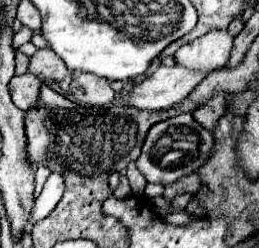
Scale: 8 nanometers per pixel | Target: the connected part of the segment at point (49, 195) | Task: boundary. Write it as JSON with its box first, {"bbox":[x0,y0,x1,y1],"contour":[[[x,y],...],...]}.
{"bbox":[29,174,65,226],"contour":[[[51,174],[41,190],[41,194],[35,198],[35,204],[33,204],[33,212],[29,214],[29,224],[33,226],[35,222],[47,218],[53,208],[57,206],[57,202],[61,200],[63,196],[63,190],[65,190],[65,182],[57,176],[57,174]]]}

